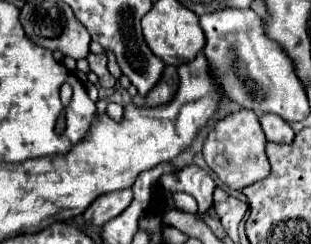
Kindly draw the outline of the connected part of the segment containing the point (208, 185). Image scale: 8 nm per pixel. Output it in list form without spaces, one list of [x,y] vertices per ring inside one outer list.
[[[183,167],[177,173],[165,175],[161,179],[163,189],[167,191],[183,191],[189,193],[191,197],[195,197],[199,209],[197,215],[203,217],[203,213],[207,213],[213,207],[213,191],[215,191],[215,181],[199,167]]]

